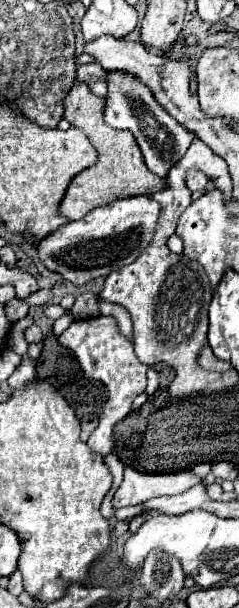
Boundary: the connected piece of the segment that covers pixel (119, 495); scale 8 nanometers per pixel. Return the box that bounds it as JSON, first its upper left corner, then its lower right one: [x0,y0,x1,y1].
[113,467,201,509]

